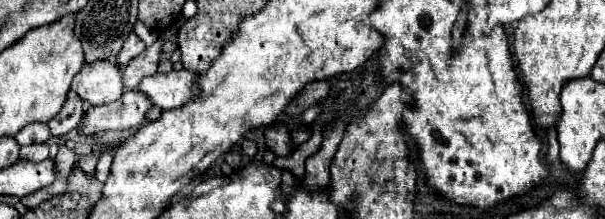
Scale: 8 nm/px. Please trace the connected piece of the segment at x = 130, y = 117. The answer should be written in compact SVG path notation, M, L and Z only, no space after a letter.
M124 91L124 95L102 107L88 107L80 125L80 135L94 135L108 129L140 129L146 121L146 111L152 107L146 95Z

